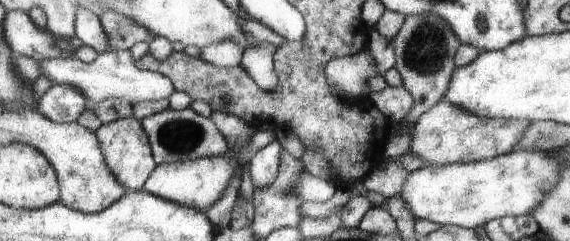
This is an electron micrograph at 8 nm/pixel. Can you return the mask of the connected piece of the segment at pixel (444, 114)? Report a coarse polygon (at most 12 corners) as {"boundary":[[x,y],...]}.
{"boundary":[[440,100],[409,151],[432,165],[506,154],[530,120],[482,118]]}

